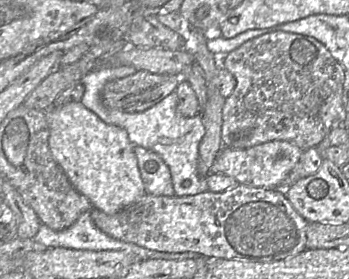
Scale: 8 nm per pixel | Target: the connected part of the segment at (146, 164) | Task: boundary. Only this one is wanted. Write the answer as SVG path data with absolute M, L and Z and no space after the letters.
M134 146L138 169L146 194L152 196L175 195L169 167L161 157L141 146Z

